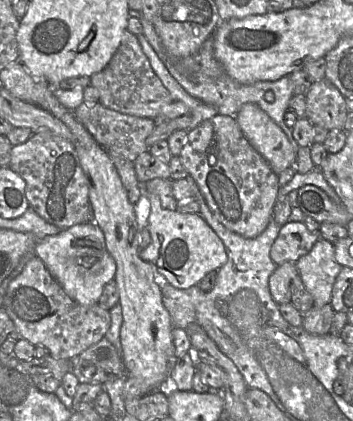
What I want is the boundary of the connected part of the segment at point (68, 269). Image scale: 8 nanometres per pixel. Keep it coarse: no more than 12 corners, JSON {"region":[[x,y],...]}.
{"region":[[94,222],[35,245],[64,291],[98,304],[116,263]]}

